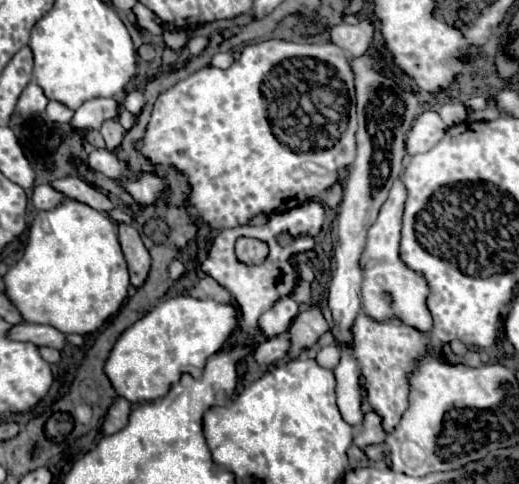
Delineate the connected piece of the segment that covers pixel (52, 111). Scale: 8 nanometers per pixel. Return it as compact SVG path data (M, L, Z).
M51 100L51 102L47 104L47 116L49 116L49 120L53 120L53 122L57 122L57 124L67 124L67 122L73 118L73 114L75 114L75 110L67 108L67 106L61 104L61 102Z

